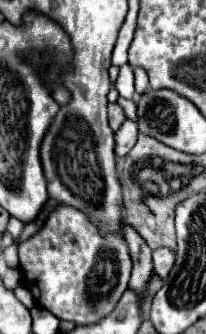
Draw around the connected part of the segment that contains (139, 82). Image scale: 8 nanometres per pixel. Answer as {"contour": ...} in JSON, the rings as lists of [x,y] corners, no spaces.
{"contour":[[[137,67],[134,70],[134,84],[137,95],[142,95],[146,92],[149,80],[144,69]]]}

